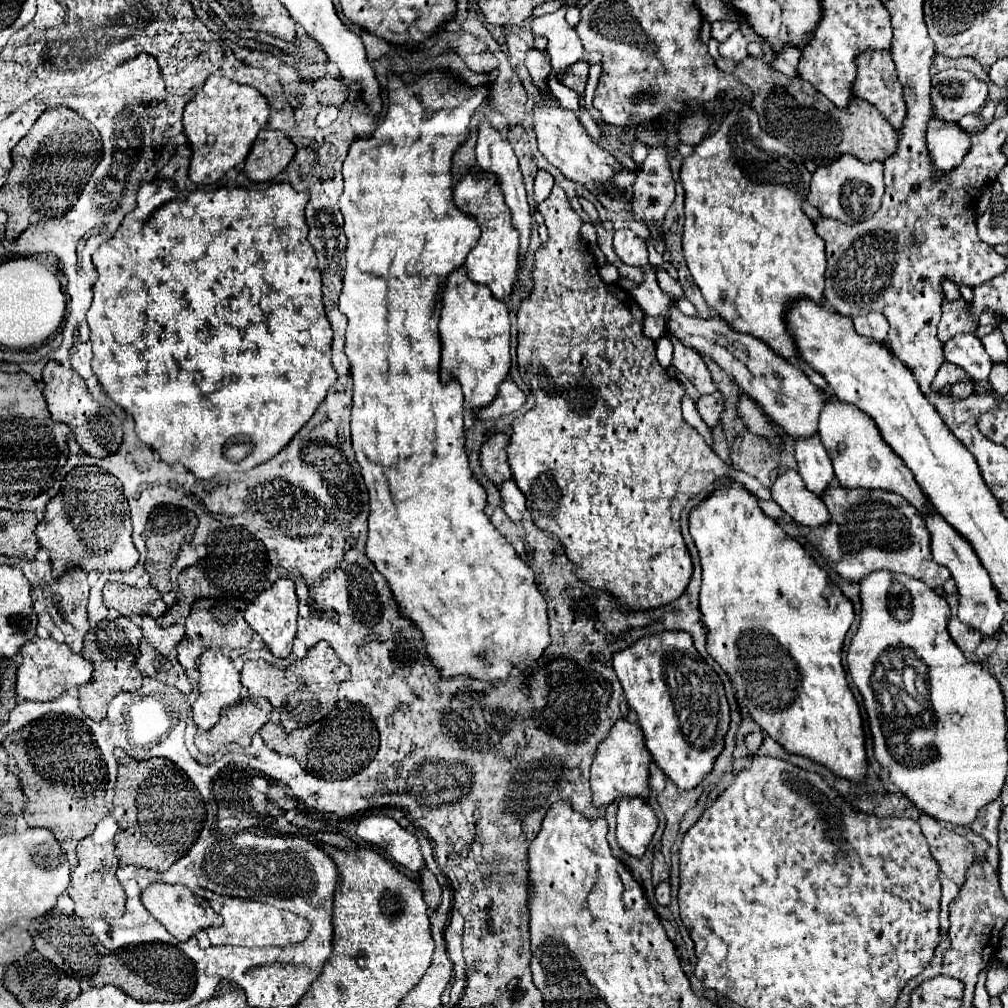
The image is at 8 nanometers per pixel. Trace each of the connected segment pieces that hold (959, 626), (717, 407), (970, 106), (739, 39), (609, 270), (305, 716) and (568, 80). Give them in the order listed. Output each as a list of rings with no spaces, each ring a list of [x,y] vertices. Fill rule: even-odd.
[[[956,615],[950,617],[948,621],[948,633],[952,637],[952,641],[964,651],[964,653],[974,653],[974,649],[980,645],[982,635],[974,629],[970,629],[968,625],[964,625],[962,621],[958,621]]]
[[[710,393],[710,395],[700,395],[698,403],[696,403],[696,411],[700,413],[702,421],[714,429],[714,425],[718,423],[722,411],[724,411],[724,399],[720,393]]]
[[[946,69],[932,77],[932,105],[936,115],[944,121],[960,121],[964,115],[976,113],[988,99],[988,85],[962,69]]]
[[[734,31],[726,41],[722,41],[722,43],[720,43],[718,51],[720,51],[720,55],[722,55],[722,57],[738,61],[738,59],[748,57],[746,47],[748,47],[748,41],[744,39],[744,35],[742,35],[740,31]]]
[[[606,263],[604,267],[600,267],[600,279],[606,283],[606,285],[614,285],[618,281],[618,271],[614,265]]]
[[[320,641],[308,651],[304,659],[294,661],[286,669],[270,665],[263,659],[245,661],[240,671],[240,703],[258,703],[260,699],[268,699],[280,711],[280,723],[290,733],[294,729],[316,723],[326,713],[330,713],[330,709],[336,705],[338,685],[346,681],[348,675],[348,667],[338,659],[334,649],[326,641]]]
[[[576,61],[574,65],[566,67],[564,73],[556,73],[556,77],[562,85],[570,87],[572,91],[576,91],[582,97],[582,91],[586,87],[586,79],[588,79],[588,63]]]

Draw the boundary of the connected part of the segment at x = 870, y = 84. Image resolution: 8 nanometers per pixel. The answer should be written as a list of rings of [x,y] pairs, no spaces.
[[[868,51],[858,57],[858,77],[854,81],[854,95],[872,103],[894,129],[902,127],[902,119],[906,117],[906,103],[902,99],[902,85],[898,83],[898,75],[894,69],[892,55],[888,51]]]

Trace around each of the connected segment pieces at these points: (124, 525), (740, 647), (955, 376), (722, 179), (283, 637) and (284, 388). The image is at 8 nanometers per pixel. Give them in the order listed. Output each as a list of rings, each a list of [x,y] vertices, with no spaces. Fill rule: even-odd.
[[[82,465],[62,481],[60,493],[48,501],[44,519],[36,527],[42,549],[50,553],[52,577],[62,577],[70,567],[84,571],[130,571],[138,563],[132,543],[132,523],[122,481],[100,465]]]
[[[740,483],[714,489],[690,511],[690,535],[702,561],[700,613],[712,659],[736,687],[738,703],[748,703],[750,717],[788,753],[810,757],[834,775],[850,781],[866,777],[866,749],[858,703],[842,667],[844,637],[854,621],[852,601],[830,583],[826,571],[784,529],[762,513],[758,499]]]
[[[942,363],[942,367],[938,369],[938,375],[934,377],[934,383],[930,387],[934,387],[934,391],[944,391],[946,387],[950,387],[958,381],[972,381],[972,379],[970,379],[970,375],[966,375],[966,371],[962,371],[962,367],[952,365],[952,363]]]
[[[742,107],[740,111],[730,111],[718,131],[710,137],[706,137],[700,145],[696,145],[694,153],[690,157],[684,159],[682,163],[682,171],[680,171],[680,179],[686,191],[686,223],[684,223],[684,237],[682,237],[682,247],[684,247],[684,257],[686,257],[686,265],[694,277],[694,283],[700,287],[704,301],[708,303],[708,307],[714,311],[716,317],[722,317],[724,323],[728,323],[728,327],[732,331],[738,333],[748,333],[754,335],[758,339],[762,339],[768,347],[772,347],[780,357],[784,359],[792,359],[792,357],[800,357],[798,347],[786,327],[786,309],[790,303],[798,301],[798,299],[812,299],[816,303],[824,303],[824,271],[826,271],[826,257],[824,257],[824,241],[818,237],[814,223],[802,213],[800,205],[806,201],[806,193],[810,187],[810,173],[806,171],[806,167],[802,165],[802,159],[788,149],[784,143],[780,143],[778,139],[774,139],[772,135],[764,133],[760,123],[758,123],[758,115],[752,111],[752,107]]]
[[[278,579],[250,603],[250,619],[258,619],[258,633],[274,657],[288,657],[296,635],[298,599],[290,579]]]
[[[274,183],[270,185],[268,189],[264,191],[254,191],[254,189],[242,189],[242,187],[236,187],[236,189],[216,189],[216,191],[194,191],[190,193],[190,197],[182,199],[172,199],[170,203],[166,203],[166,207],[160,207],[158,211],[150,211],[150,215],[134,215],[134,211],[130,215],[126,215],[126,219],[120,223],[116,235],[106,241],[104,245],[98,247],[98,251],[94,253],[94,265],[96,265],[96,271],[98,271],[98,281],[94,283],[92,291],[94,291],[94,301],[92,301],[92,307],[88,311],[88,325],[90,325],[90,341],[92,341],[92,351],[94,351],[94,359],[92,359],[92,369],[104,389],[104,393],[116,403],[120,405],[122,409],[126,409],[134,421],[136,421],[136,433],[138,437],[148,445],[152,447],[162,461],[166,463],[182,463],[190,473],[194,473],[198,479],[212,479],[214,475],[218,475],[220,471],[250,471],[252,467],[260,465],[260,463],[266,463],[268,459],[272,459],[276,453],[280,453],[288,443],[290,439],[310,421],[310,417],[314,415],[316,407],[324,401],[326,397],[326,391],[334,385],[336,381],[336,371],[330,363],[330,345],[332,345],[332,329],[330,329],[330,321],[326,319],[326,313],[324,313],[324,305],[322,305],[322,283],[320,283],[320,271],[318,271],[318,263],[316,263],[316,255],[314,255],[314,247],[308,243],[308,227],[306,227],[306,219],[304,219],[304,207],[308,203],[308,193],[302,191],[294,191],[288,183]]]

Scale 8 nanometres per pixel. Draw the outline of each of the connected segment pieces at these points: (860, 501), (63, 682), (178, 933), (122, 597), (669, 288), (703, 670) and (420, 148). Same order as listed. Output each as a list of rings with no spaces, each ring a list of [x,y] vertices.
[[[834,479],[822,495],[822,501],[830,511],[830,521],[816,529],[798,529],[840,577],[860,581],[872,571],[886,569],[920,579],[932,589],[942,587],[950,579],[950,571],[932,559],[930,531],[924,527],[924,519],[902,495],[880,489],[844,489]]]
[[[32,639],[20,649],[22,663],[18,667],[18,683],[16,695],[26,701],[54,701],[70,687],[78,687],[92,677],[92,663],[86,661],[82,655],[70,651],[66,643],[58,643],[50,639]]]
[[[152,883],[142,891],[144,907],[170,931],[178,941],[188,941],[198,929],[210,929],[222,925],[222,917],[216,915],[210,903],[202,897],[196,897],[184,885],[166,885],[166,883]]]
[[[118,587],[116,609],[124,615],[150,615],[154,619],[162,617],[166,613],[166,605],[162,601],[162,595],[154,587],[146,589],[132,589],[132,587]]]
[[[656,269],[656,279],[658,279],[658,285],[660,285],[660,289],[674,301],[674,299],[680,299],[680,297],[684,297],[684,291],[680,289],[680,285],[678,285],[678,281],[676,279],[672,279],[664,269]]]
[[[664,631],[660,637],[660,649],[652,649],[642,637],[624,651],[618,651],[612,663],[624,689],[626,703],[638,715],[638,725],[644,733],[644,741],[654,763],[672,783],[676,783],[678,789],[688,791],[700,785],[702,779],[712,771],[716,757],[722,753],[724,737],[730,725],[730,707],[720,677],[708,663],[702,661],[702,657],[698,657],[692,637],[684,631]]]
[[[434,71],[434,73],[430,73],[430,75],[424,75],[424,77],[420,77],[420,79],[418,79],[416,83],[412,83],[412,85],[406,85],[400,77],[394,77],[394,75],[388,77],[388,95],[390,95],[390,105],[388,105],[388,107],[390,107],[390,109],[386,111],[382,123],[378,125],[378,129],[372,133],[370,139],[356,139],[356,141],[350,145],[348,157],[346,157],[344,167],[342,167],[342,173],[344,173],[344,191],[342,191],[342,195],[340,195],[340,201],[338,201],[338,203],[340,203],[340,211],[342,211],[342,215],[344,215],[344,235],[346,235],[346,239],[348,239],[348,249],[346,249],[346,261],[348,261],[348,265],[346,265],[346,273],[344,273],[344,279],[342,279],[342,293],[340,293],[338,309],[348,317],[346,355],[348,355],[348,361],[350,361],[350,365],[352,365],[350,373],[352,373],[352,379],[354,379],[354,399],[352,399],[352,419],[350,419],[352,449],[354,449],[354,453],[356,453],[356,461],[358,461],[358,465],[360,465],[360,473],[362,473],[362,479],[364,479],[364,483],[366,483],[368,497],[370,497],[366,557],[368,557],[368,559],[374,563],[374,567],[386,577],[388,587],[390,587],[390,591],[392,591],[392,595],[394,595],[394,599],[396,599],[396,603],[398,603],[398,607],[400,607],[400,615],[402,615],[402,617],[408,617],[408,619],[410,619],[414,625],[418,625],[418,629],[422,631],[422,637],[424,637],[422,641],[426,643],[426,655],[428,655],[430,661],[434,661],[434,667],[440,671],[442,679],[452,679],[452,677],[456,677],[456,675],[468,675],[468,677],[472,677],[472,679],[482,679],[482,681],[488,681],[488,683],[496,683],[496,681],[506,681],[512,669],[520,669],[520,673],[522,673],[522,677],[524,677],[524,679],[520,681],[520,689],[528,695],[528,677],[530,677],[532,671],[536,669],[538,657],[540,657],[540,655],[544,653],[544,649],[550,645],[546,601],[544,601],[544,597],[540,595],[540,591],[538,591],[538,587],[536,587],[536,583],[534,583],[534,571],[516,555],[514,547],[506,541],[506,537],[502,537],[502,535],[496,531],[496,527],[490,523],[488,515],[484,513],[484,509],[486,509],[486,489],[484,489],[484,487],[476,481],[476,477],[472,475],[472,471],[470,471],[470,467],[468,467],[466,445],[464,445],[464,409],[462,409],[464,395],[462,395],[460,385],[458,385],[456,381],[450,381],[450,383],[442,383],[442,381],[440,381],[440,349],[442,349],[442,343],[440,343],[440,339],[438,339],[438,321],[440,321],[440,311],[442,311],[442,303],[440,303],[440,299],[442,299],[442,289],[444,289],[444,283],[446,283],[446,279],[450,277],[450,273],[456,271],[456,269],[460,269],[460,267],[464,265],[466,255],[470,253],[470,249],[474,247],[474,243],[478,243],[478,235],[480,235],[478,223],[476,223],[472,217],[466,217],[462,211],[458,211],[456,205],[454,205],[454,201],[452,201],[452,173],[450,173],[450,167],[452,167],[452,155],[454,155],[454,151],[456,151],[456,149],[464,143],[464,139],[468,137],[468,125],[470,125],[470,119],[472,119],[474,111],[484,103],[484,99],[488,96],[488,92],[486,91],[488,91],[486,85],[482,85],[482,91],[476,91],[476,89],[468,87],[468,84],[462,80],[457,79],[456,75],[440,73],[440,71]]]

